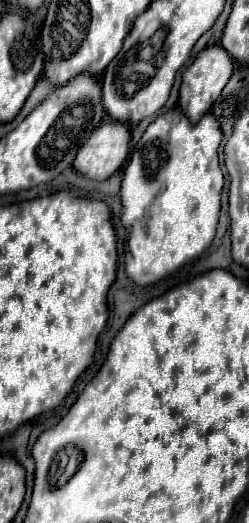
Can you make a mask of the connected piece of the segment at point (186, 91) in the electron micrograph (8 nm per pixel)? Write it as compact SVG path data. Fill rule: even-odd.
M210 45L200 51L194 63L182 75L180 109L196 123L206 111L210 111L214 99L222 93L232 75L232 59L220 45Z

